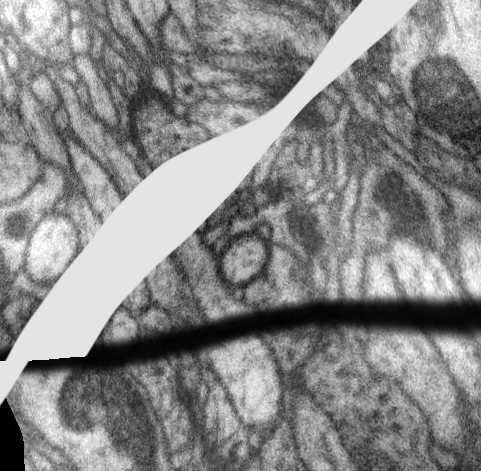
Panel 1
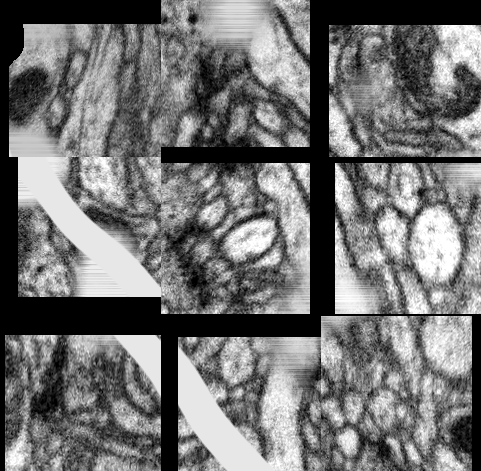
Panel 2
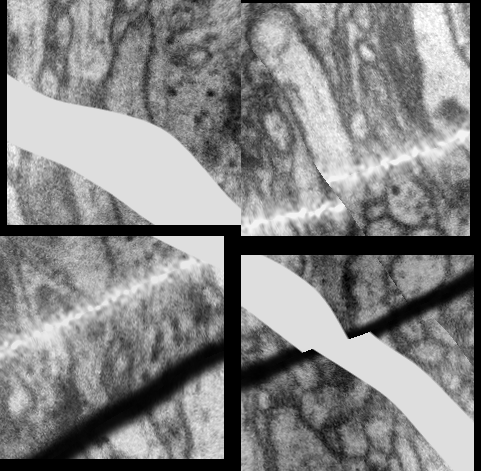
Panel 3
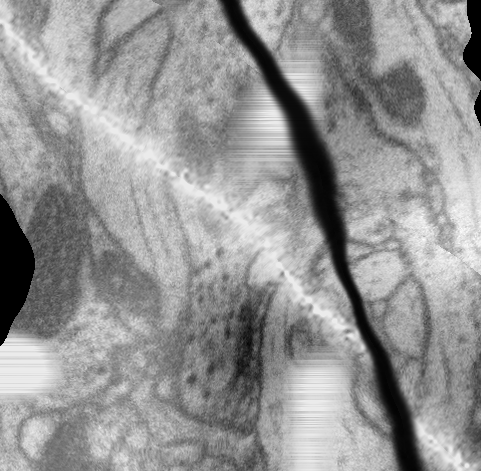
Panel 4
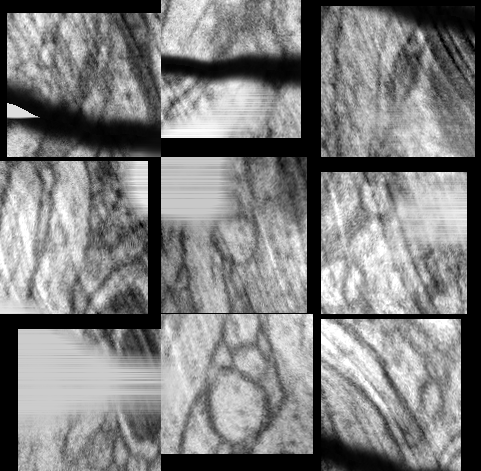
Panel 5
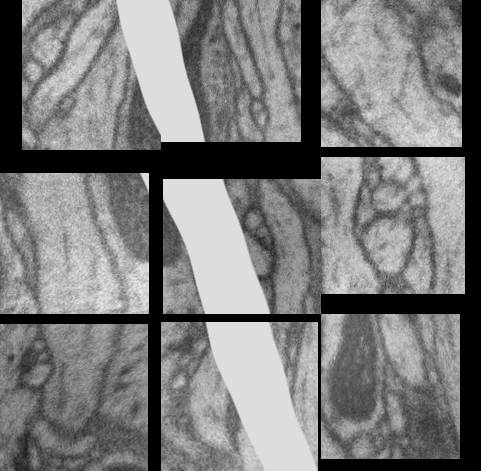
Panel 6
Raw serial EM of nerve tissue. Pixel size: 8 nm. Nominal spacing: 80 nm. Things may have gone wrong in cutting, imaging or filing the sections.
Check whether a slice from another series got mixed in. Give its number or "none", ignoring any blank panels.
none

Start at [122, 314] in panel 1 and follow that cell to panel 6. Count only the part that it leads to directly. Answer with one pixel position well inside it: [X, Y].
[395, 164]

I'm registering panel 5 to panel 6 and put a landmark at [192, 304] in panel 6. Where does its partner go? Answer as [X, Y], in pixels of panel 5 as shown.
[260, 274]

